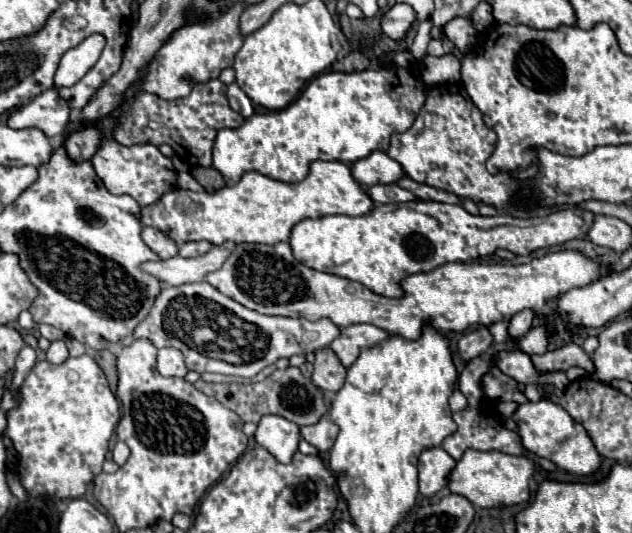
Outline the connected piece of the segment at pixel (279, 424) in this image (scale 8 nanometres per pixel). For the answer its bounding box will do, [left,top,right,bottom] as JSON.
[255,416,301,464]

